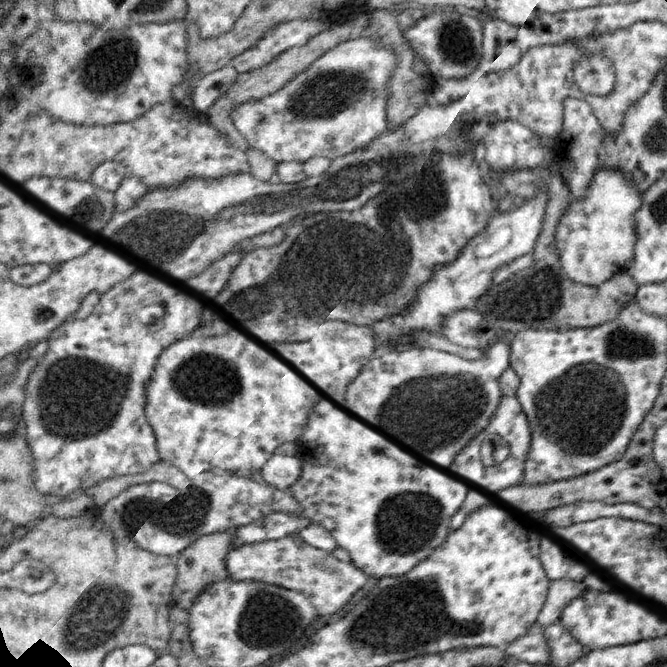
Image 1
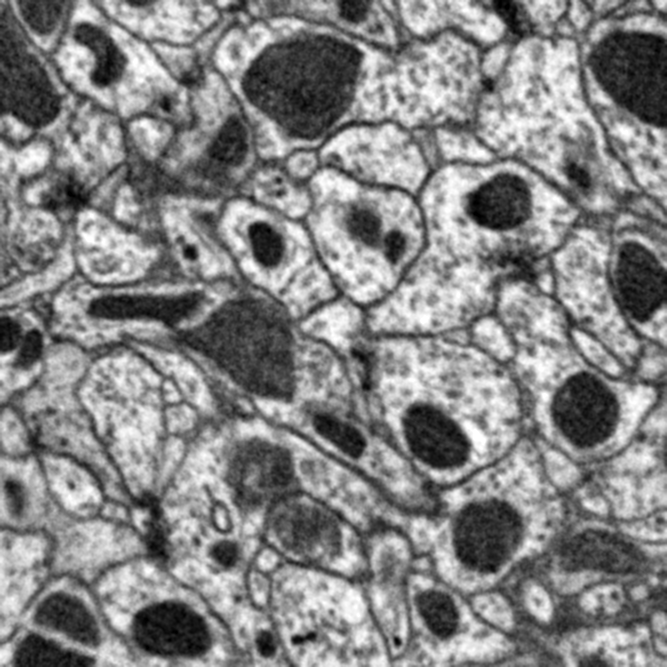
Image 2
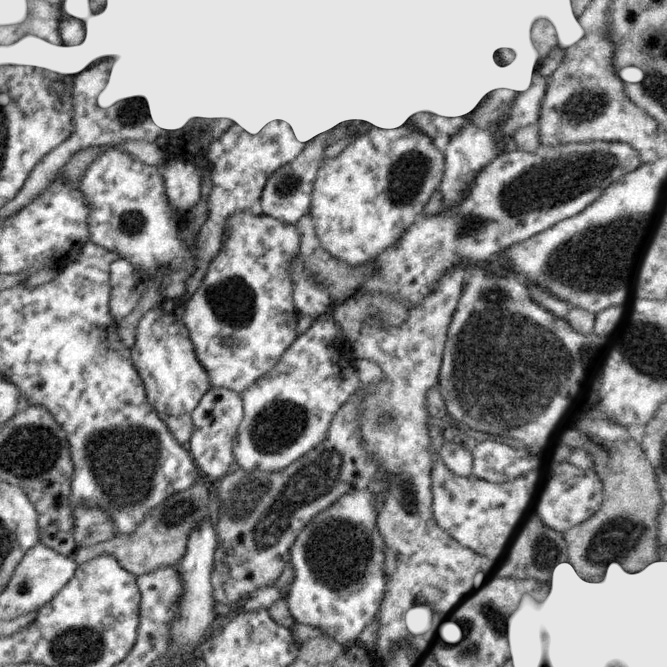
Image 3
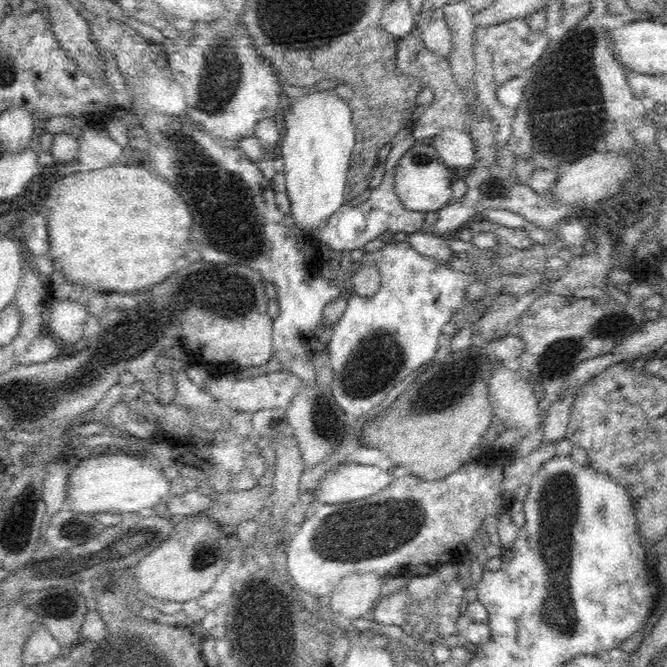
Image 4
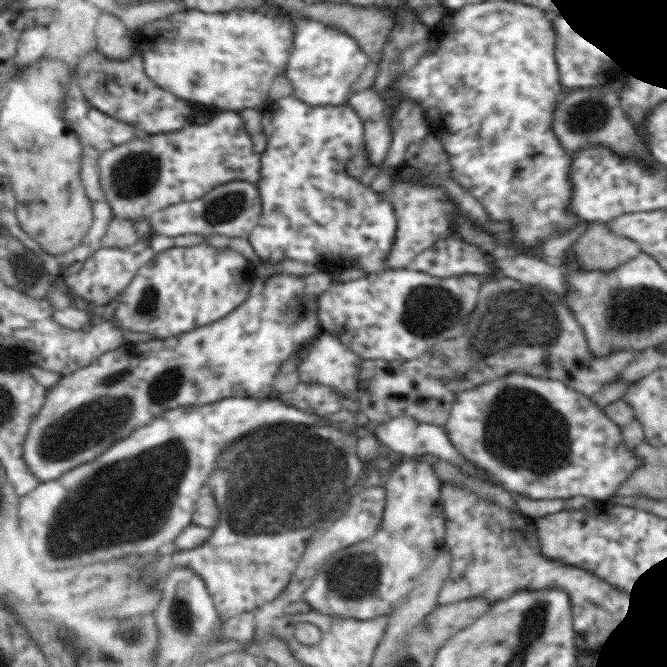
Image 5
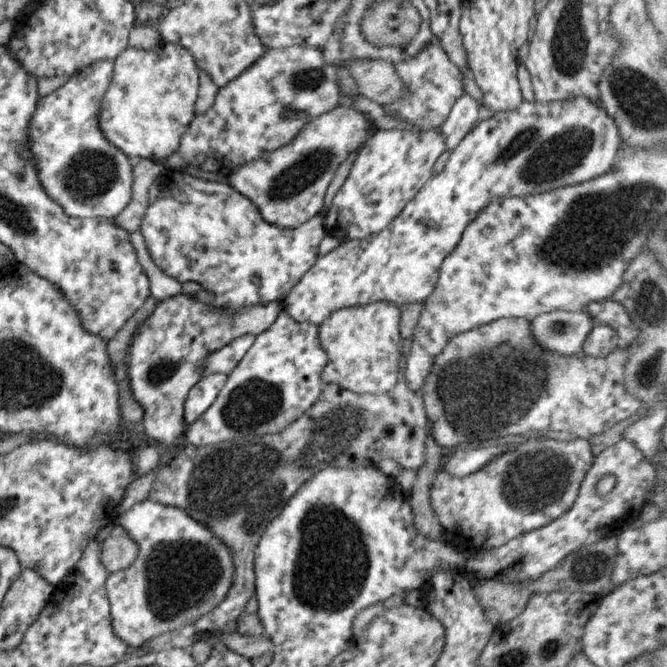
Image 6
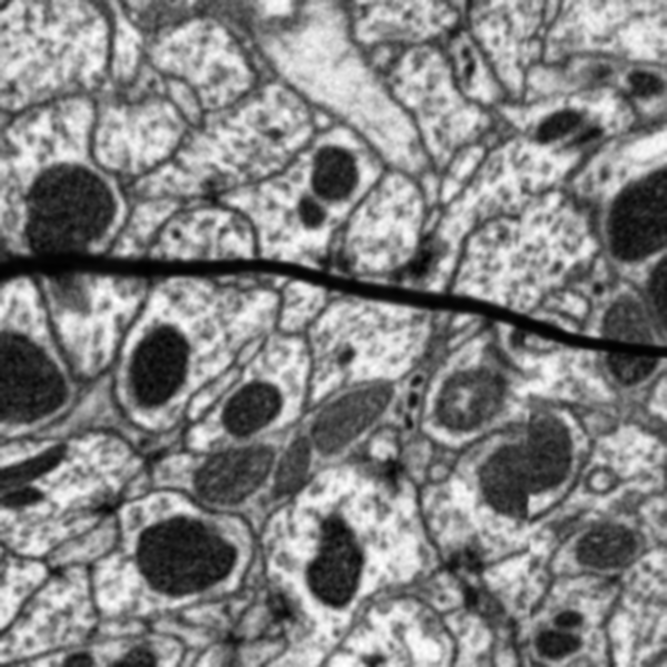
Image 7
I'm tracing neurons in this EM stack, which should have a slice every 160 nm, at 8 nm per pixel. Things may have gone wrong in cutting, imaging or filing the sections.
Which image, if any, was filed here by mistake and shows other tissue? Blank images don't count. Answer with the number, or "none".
4

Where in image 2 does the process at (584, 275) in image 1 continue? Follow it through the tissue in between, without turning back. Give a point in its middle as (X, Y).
(151, 134)

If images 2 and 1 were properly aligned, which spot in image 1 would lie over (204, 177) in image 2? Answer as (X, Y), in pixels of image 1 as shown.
(537, 281)

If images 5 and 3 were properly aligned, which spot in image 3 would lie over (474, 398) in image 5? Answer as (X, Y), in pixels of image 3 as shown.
(331, 494)

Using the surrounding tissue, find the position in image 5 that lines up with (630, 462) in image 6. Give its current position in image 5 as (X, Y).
(287, 643)

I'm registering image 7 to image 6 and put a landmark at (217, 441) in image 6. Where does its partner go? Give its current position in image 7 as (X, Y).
(228, 447)

